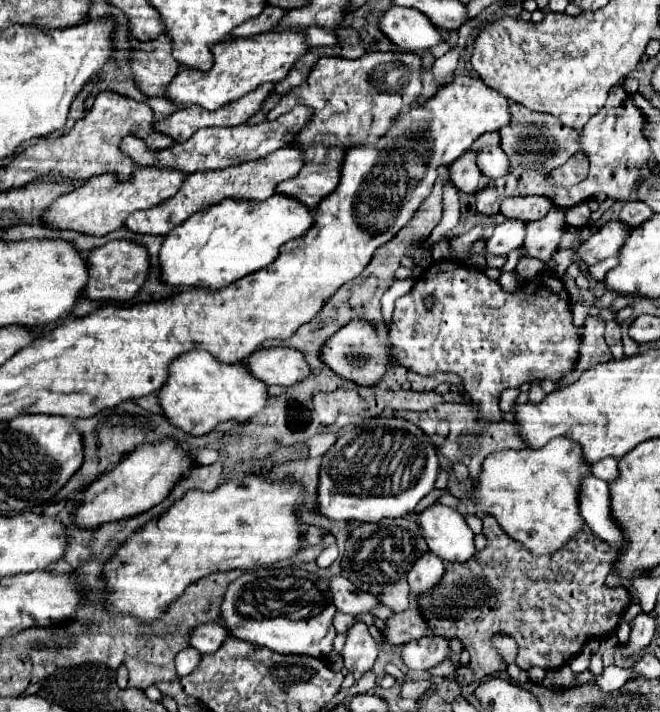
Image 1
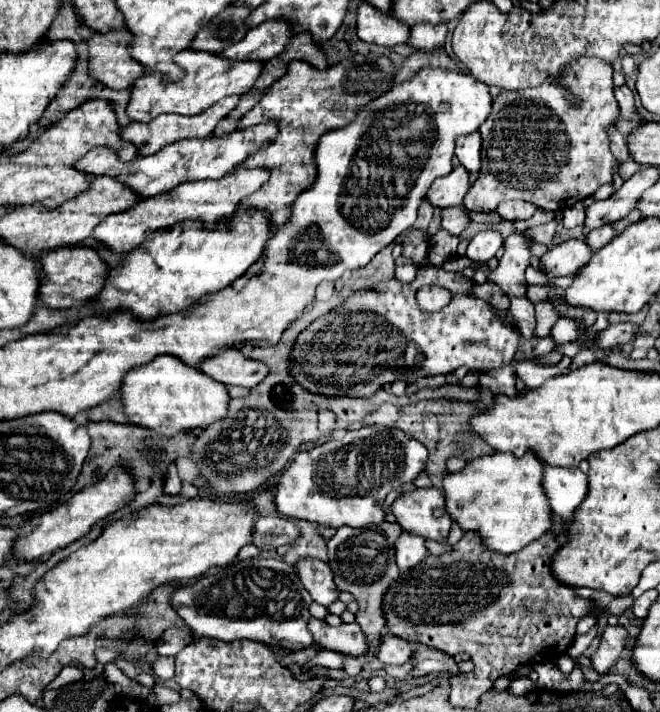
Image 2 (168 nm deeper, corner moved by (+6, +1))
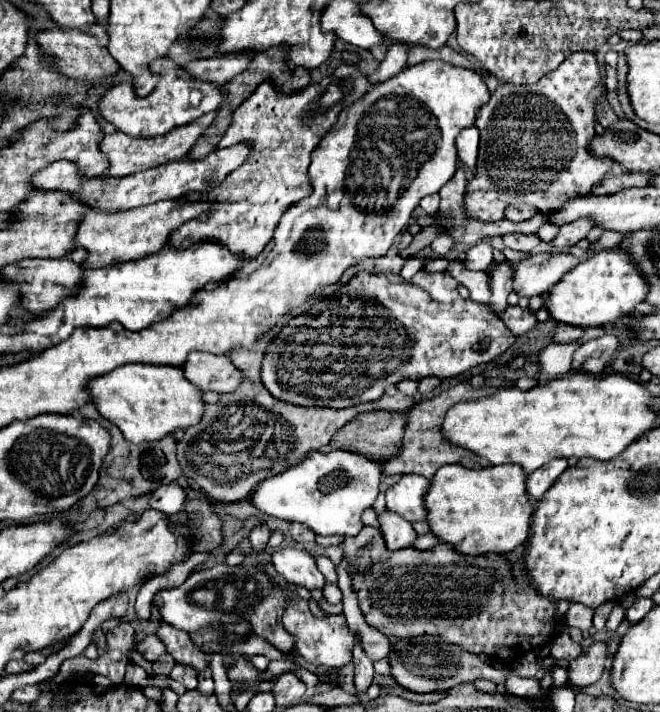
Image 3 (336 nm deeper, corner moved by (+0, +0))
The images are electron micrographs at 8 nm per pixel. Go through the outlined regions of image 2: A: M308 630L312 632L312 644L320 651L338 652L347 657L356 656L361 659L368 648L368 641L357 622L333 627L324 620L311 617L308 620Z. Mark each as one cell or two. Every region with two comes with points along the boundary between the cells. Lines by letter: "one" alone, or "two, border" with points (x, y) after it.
A: one

